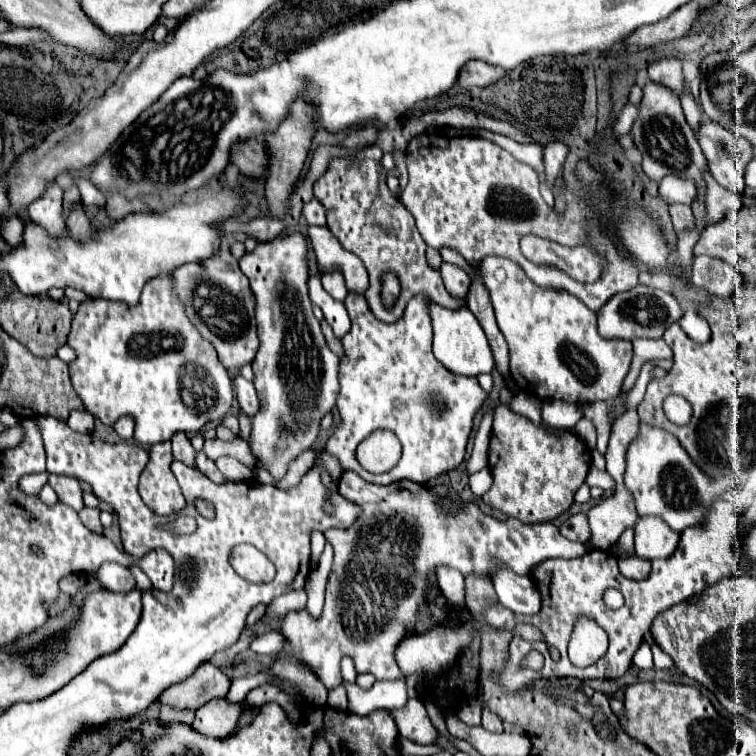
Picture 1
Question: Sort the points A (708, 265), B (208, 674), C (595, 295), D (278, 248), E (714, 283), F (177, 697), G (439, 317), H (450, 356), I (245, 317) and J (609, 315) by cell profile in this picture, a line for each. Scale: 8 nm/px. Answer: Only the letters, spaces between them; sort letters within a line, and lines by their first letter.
A E
B F
C
D
G H
I
J

